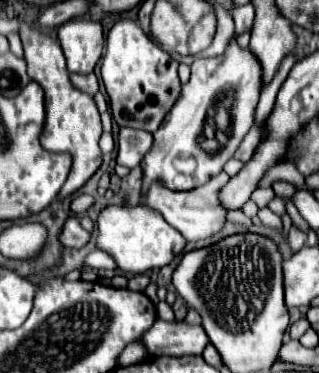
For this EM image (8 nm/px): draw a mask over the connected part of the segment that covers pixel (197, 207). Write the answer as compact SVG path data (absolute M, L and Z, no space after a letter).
M222 171L216 177L212 177L206 185L190 189L190 191L172 191L172 189L166 189L164 185L160 185L160 183L154 183L150 187L146 199L144 199L144 205L160 211L164 215L164 219L184 235L186 241L202 241L202 239L208 239L208 237L216 235L226 223L226 213L228 211L220 203L218 191L228 183L228 179L230 177Z

